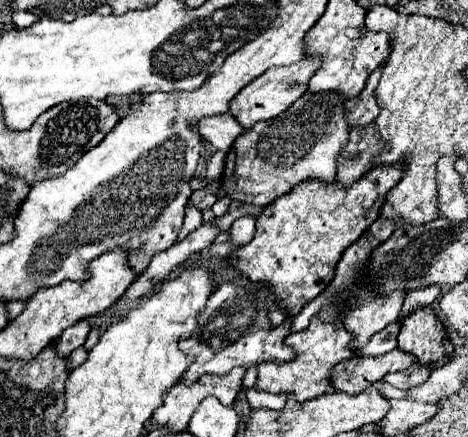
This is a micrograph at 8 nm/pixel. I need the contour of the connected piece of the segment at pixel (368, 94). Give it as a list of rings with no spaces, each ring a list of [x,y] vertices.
[[[382,68],[374,70],[366,82],[366,88],[352,100],[346,100],[346,122],[350,124],[350,128],[360,128],[370,124],[376,116],[378,116],[378,104],[376,104],[376,96],[374,96],[374,88],[378,86],[380,80],[380,72]]]

